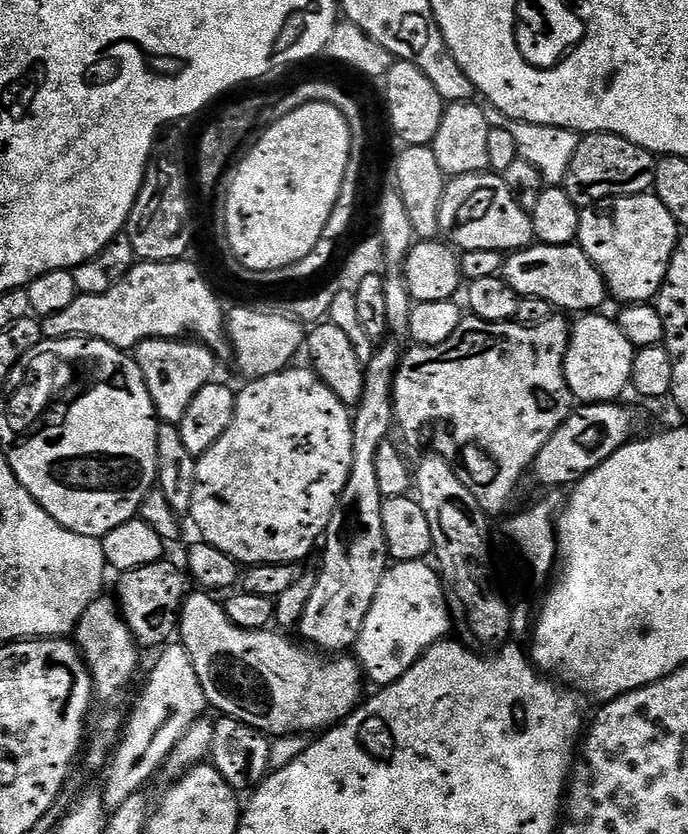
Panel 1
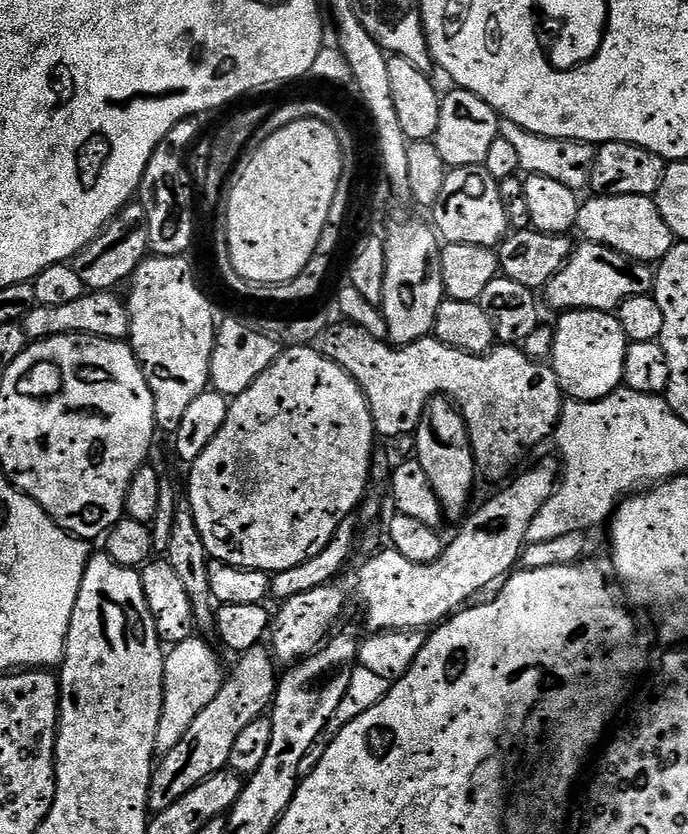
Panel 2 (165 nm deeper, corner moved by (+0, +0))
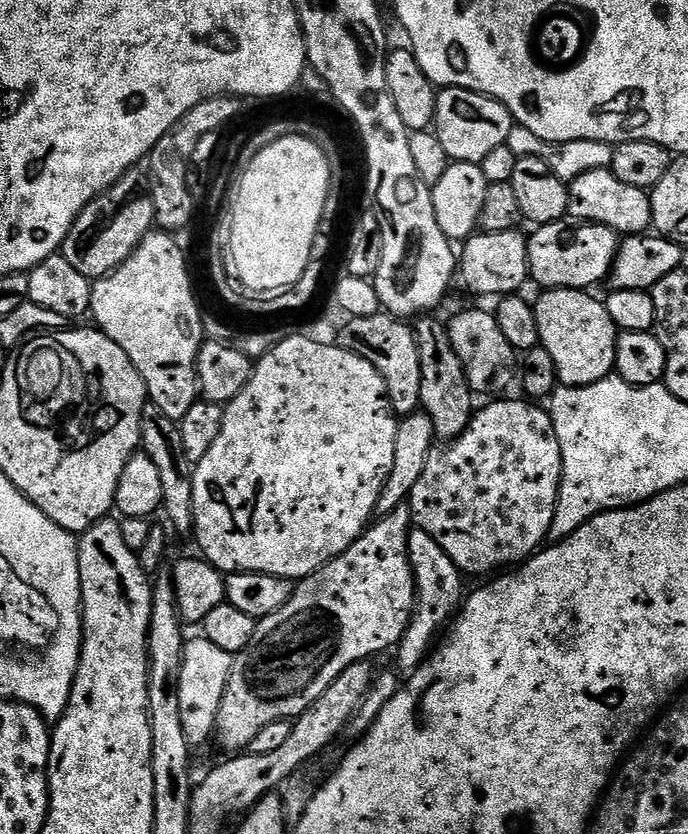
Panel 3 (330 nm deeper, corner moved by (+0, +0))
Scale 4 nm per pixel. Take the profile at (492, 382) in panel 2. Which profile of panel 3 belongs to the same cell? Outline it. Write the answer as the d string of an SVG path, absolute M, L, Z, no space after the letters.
M381 310L370 318L352 318L342 329L342 334L338 334L336 343L366 358L366 362L370 362L370 366L382 374L392 410L397 417L408 416L420 408L420 359L411 323Z

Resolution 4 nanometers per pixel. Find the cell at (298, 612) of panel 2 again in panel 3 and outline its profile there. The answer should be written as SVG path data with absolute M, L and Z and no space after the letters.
M384 522L378 524L369 527L338 558L299 581L293 587L290 602L286 602L282 610L259 621L254 638L250 638L241 652L235 653L214 733L215 743L220 743L228 751L225 753L243 753L250 742L254 742L262 726L300 716L351 664L399 645L416 607L416 583L408 561L408 532L387 528Z

